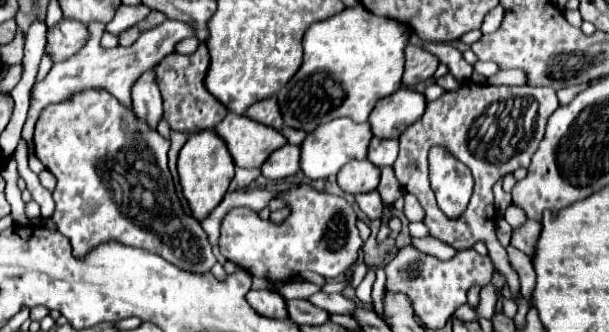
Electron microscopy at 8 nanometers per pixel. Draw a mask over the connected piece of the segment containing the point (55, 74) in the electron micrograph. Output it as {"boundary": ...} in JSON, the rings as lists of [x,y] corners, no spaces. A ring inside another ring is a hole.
{"boundary":[[[166,19],[162,25],[144,31],[140,35],[140,41],[136,41],[130,47],[114,47],[114,49],[104,49],[100,45],[100,37],[105,29],[103,23],[92,22],[88,26],[88,41],[86,45],[72,55],[66,61],[54,63],[54,67],[50,69],[50,73],[46,75],[46,79],[38,85],[34,85],[32,89],[32,103],[30,103],[30,119],[26,119],[24,123],[24,131],[22,137],[26,139],[26,143],[32,141],[32,133],[34,133],[34,125],[38,121],[38,115],[42,109],[46,109],[48,105],[54,103],[64,103],[66,99],[70,99],[76,93],[82,91],[90,91],[90,89],[104,89],[110,91],[124,107],[132,107],[132,83],[136,83],[140,79],[142,73],[146,73],[148,69],[152,69],[162,57],[166,57],[168,53],[174,51],[174,45],[186,37],[194,35],[194,27],[188,23],[182,23],[178,19]]]}

